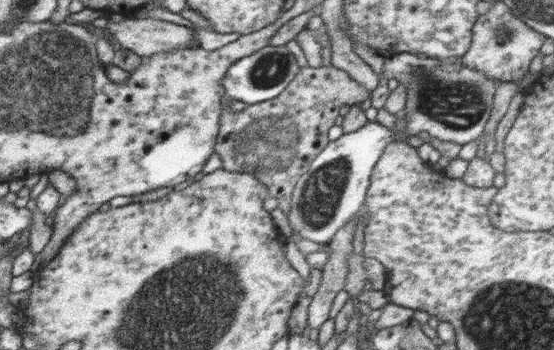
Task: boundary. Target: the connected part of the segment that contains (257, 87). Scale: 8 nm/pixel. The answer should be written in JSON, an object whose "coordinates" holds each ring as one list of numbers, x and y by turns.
{"coordinates":[[269,45,231,64,221,85,225,88,226,96,248,105,258,104,276,98,298,74,299,69,295,56,285,45]]}

